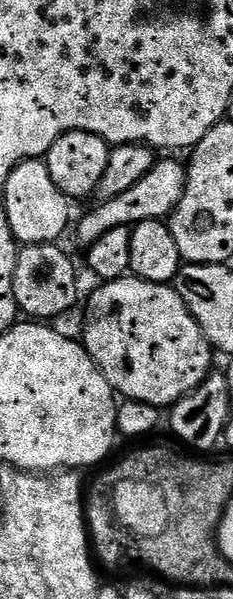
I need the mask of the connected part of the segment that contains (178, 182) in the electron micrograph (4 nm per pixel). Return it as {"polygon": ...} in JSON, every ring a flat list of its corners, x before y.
{"polygon":[[156,161,154,168,145,172,145,176,141,176,141,180,137,180,137,184,133,184,133,188,121,192,121,196,102,199,98,203,100,206,93,207,80,220,79,227,77,227,77,222,74,227,76,240,80,242,80,247,86,248,97,244,97,240,101,240,101,236,105,236,105,232,113,232,113,228,122,226,134,228,138,222,166,219,177,208,177,204,185,192,186,183,187,168,182,161,180,163]]}

